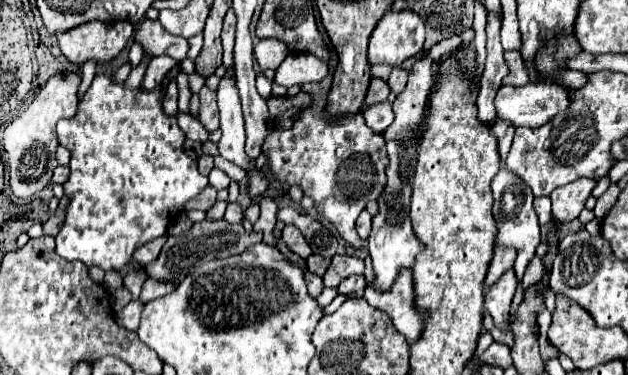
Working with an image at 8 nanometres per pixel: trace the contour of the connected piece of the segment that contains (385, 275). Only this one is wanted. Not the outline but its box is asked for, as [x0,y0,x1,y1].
[367,141,423,291]

